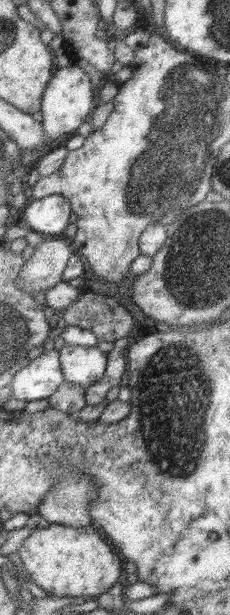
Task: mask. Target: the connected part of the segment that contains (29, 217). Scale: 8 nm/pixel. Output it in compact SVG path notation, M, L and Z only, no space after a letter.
M55 194L41 199L30 199L22 210L23 221L31 230L42 233L45 237L60 237L72 212L70 203L64 197Z

